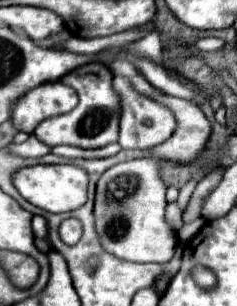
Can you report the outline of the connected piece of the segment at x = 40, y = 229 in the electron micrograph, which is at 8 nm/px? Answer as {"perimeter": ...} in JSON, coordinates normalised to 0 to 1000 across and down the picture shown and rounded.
{"perimeter":[[[139,706],[131,745],[139,745],[148,778],[198,778],[198,725],[181,706]]]}

